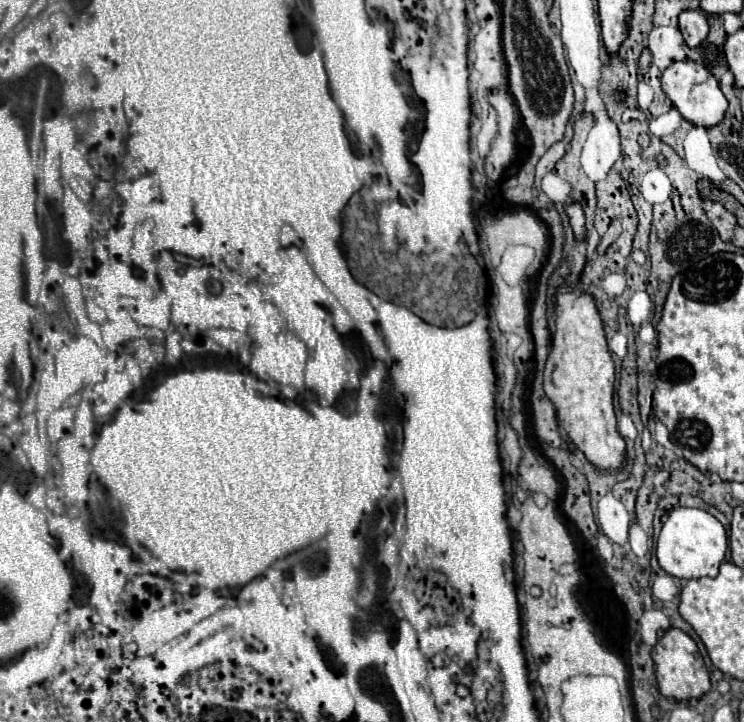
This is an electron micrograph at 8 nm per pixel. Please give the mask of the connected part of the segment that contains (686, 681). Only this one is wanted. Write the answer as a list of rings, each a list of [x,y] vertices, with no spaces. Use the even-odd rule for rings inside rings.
[[[668,629],[664,637],[656,643],[652,651],[654,667],[656,667],[656,681],[658,689],[664,697],[672,697],[676,701],[700,699],[704,693],[710,691],[710,675],[704,665],[702,655],[698,653],[696,643],[680,629]]]

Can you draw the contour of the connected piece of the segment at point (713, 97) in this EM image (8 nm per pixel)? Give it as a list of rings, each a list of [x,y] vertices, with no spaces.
[[[684,59],[684,61],[674,61],[670,67],[664,69],[662,73],[662,89],[672,101],[672,105],[680,111],[680,115],[690,121],[692,125],[700,127],[712,127],[718,125],[724,117],[724,109],[728,109],[728,101],[724,93],[718,87],[716,77],[700,63]]]

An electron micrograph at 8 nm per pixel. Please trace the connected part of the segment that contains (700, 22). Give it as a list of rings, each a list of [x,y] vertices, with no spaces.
[[[700,9],[680,13],[680,31],[688,47],[698,47],[708,35],[708,21]]]

